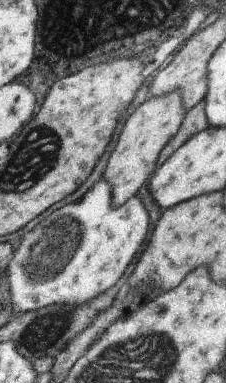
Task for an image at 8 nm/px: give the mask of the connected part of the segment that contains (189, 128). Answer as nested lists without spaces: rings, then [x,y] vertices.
[[[202,99],[184,114],[176,133],[170,137],[166,145],[162,146],[156,160],[156,166],[166,161],[166,158],[170,157],[187,139],[190,139],[195,133],[202,131],[206,127],[208,125],[203,112]]]

